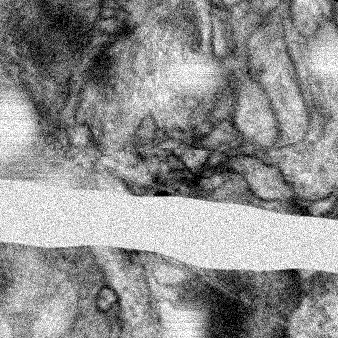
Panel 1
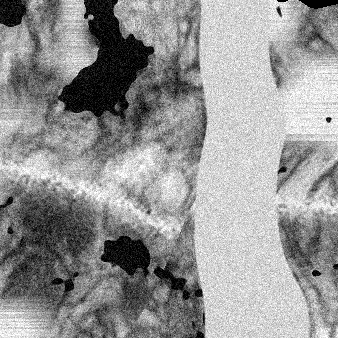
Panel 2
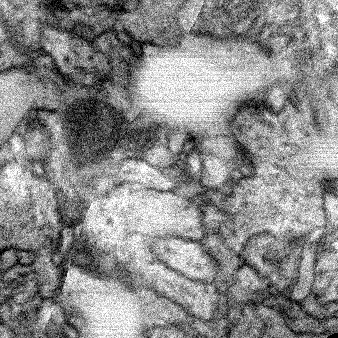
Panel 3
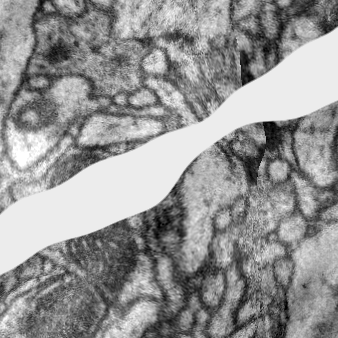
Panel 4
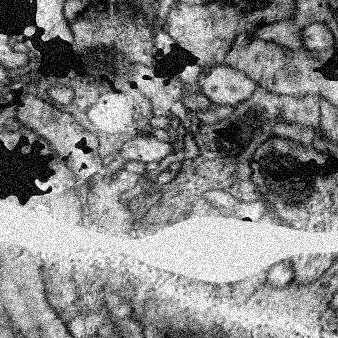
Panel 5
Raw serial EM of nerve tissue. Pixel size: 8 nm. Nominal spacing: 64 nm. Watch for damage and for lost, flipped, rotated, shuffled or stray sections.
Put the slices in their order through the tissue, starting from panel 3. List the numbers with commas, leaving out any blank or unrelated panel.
3, 1, 5, 2, 4

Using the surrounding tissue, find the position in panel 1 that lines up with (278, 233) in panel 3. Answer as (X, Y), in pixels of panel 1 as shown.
(180, 47)

